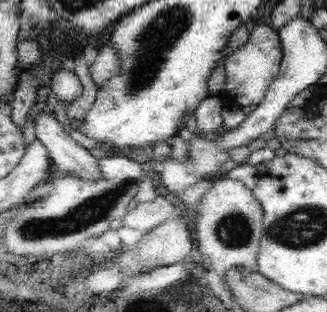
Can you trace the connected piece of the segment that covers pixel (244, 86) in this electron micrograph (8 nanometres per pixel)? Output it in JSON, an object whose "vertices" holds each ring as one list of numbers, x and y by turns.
{"vertices":[[266,24,255,25,247,42,226,59,227,80,220,95,224,103,240,108,258,105,279,72,281,57,282,50,276,31]]}

